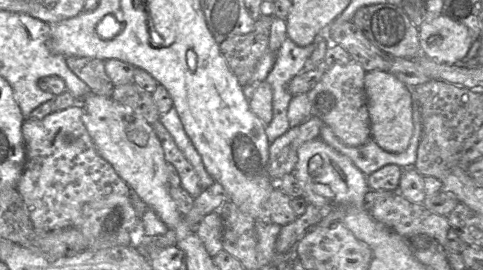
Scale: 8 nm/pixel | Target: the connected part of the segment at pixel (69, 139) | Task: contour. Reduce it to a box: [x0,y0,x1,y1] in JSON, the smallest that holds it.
[16,105,130,231]

